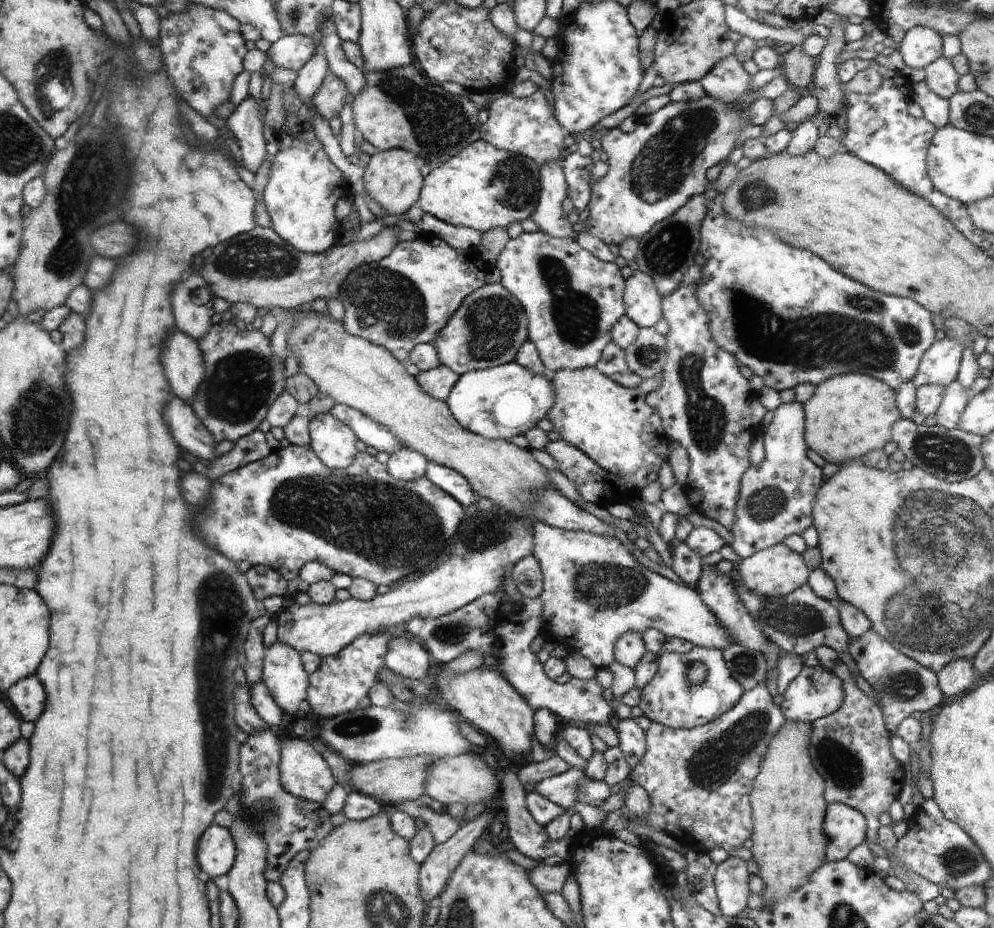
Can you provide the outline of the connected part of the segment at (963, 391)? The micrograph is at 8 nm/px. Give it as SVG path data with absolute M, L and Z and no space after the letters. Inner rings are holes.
M957 380L945 386L940 406L935 414L937 424L945 429L956 429L971 395L971 391Z

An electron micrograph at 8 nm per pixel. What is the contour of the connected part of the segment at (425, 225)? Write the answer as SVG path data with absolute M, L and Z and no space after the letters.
M424 213L422 216L419 228L422 233L439 236L455 249L479 248L479 244L482 242L480 231L444 222L428 213Z

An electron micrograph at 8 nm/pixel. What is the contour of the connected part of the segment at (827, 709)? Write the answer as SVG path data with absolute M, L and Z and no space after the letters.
M804 664L800 673L786 688L780 707L787 721L811 724L838 710L842 704L843 696L842 681L833 672L822 666L810 667Z

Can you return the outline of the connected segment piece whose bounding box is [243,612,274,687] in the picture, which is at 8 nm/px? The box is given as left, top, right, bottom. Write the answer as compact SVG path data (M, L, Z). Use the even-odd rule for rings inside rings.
M268 612L262 613L258 616L258 620L254 619L254 628L250 627L249 639L246 640L246 678L248 687L256 684L262 680L264 676L264 657L266 647L263 643L263 632L265 626L274 616Z

